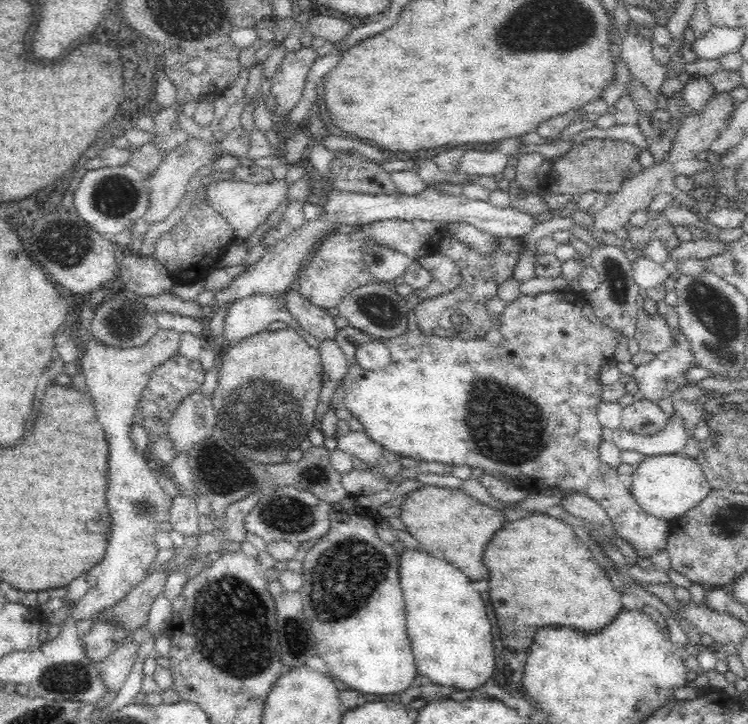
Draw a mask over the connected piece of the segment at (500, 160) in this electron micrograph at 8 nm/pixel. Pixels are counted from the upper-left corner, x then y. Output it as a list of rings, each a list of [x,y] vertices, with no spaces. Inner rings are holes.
[[[496,149],[492,151],[467,150],[461,153],[457,170],[462,174],[468,175],[488,175],[508,174],[507,165],[508,155],[498,152]]]

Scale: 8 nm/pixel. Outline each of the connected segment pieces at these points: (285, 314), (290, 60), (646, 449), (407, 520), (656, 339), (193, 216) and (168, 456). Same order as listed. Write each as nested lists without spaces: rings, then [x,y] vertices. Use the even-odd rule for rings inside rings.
[[[252,294],[252,296],[240,298],[229,306],[225,314],[221,338],[216,346],[258,334],[271,322],[276,321],[284,321],[288,328],[294,329],[296,326],[286,307],[283,294],[272,296]]]
[[[300,48],[296,51],[288,51],[273,74],[269,84],[269,95],[275,98],[275,113],[272,129],[278,134],[290,128],[288,114],[302,98],[306,76],[314,61],[319,57],[312,48]]]
[[[672,412],[666,428],[652,436],[634,434],[622,428],[613,432],[613,443],[622,450],[635,450],[645,457],[660,454],[683,454],[686,440],[690,436],[684,431],[683,419],[678,413]]]
[[[424,485],[410,492],[401,504],[400,520],[422,545],[424,552],[447,560],[470,580],[488,580],[488,567],[483,556],[488,542],[508,520],[498,509],[482,504],[460,489]]]
[[[640,306],[636,332],[634,335],[639,344],[639,350],[658,354],[666,350],[672,341],[672,332],[666,319],[660,314],[650,314],[648,306]]]
[[[252,164],[240,165],[226,172],[212,172],[203,177],[187,213],[171,230],[164,232],[154,244],[154,253],[151,258],[162,264],[162,267],[171,276],[173,284],[188,284],[195,280],[203,280],[208,273],[214,270],[217,261],[233,244],[234,231],[230,223],[207,203],[206,188],[210,186],[210,183],[220,182],[220,180],[264,184],[274,183],[274,176],[270,170]]]
[[[176,354],[154,370],[148,384],[144,387],[138,401],[133,420],[143,426],[149,440],[146,455],[167,464],[177,456],[172,443],[167,439],[167,428],[181,398],[200,389],[205,381],[206,372],[199,360],[187,360],[186,356]]]

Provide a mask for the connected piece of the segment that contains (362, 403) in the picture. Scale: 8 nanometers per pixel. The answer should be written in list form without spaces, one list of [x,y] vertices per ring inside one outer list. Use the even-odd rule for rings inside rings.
[[[440,252],[432,253],[431,256],[422,256],[416,260],[422,268],[424,268],[432,282],[424,289],[423,293],[415,293],[413,296],[406,298],[407,302],[407,329],[400,335],[387,339],[377,339],[363,333],[360,329],[351,327],[350,325],[340,328],[334,340],[340,345],[340,349],[346,355],[348,361],[348,373],[343,379],[342,388],[344,388],[344,397],[342,404],[346,405],[346,409],[355,416],[364,427],[364,432],[374,442],[380,444],[384,449],[390,452],[397,453],[402,456],[414,458],[417,462],[424,460],[424,462],[442,462],[450,466],[470,466],[471,468],[483,468],[486,474],[494,476],[499,474],[507,478],[509,482],[517,484],[524,489],[531,492],[540,492],[546,489],[557,487],[557,492],[561,494],[571,495],[574,493],[582,493],[588,495],[592,500],[595,500],[606,511],[607,516],[613,523],[615,534],[620,538],[630,542],[632,546],[636,547],[638,555],[641,557],[651,557],[652,554],[658,550],[664,550],[667,545],[668,537],[670,536],[670,522],[664,521],[651,514],[648,514],[636,502],[629,489],[625,489],[620,481],[619,473],[614,468],[610,468],[604,464],[599,457],[600,442],[602,442],[602,425],[597,417],[597,408],[600,404],[600,382],[599,375],[604,364],[611,364],[614,362],[614,350],[620,342],[623,334],[619,330],[612,329],[602,321],[598,320],[592,306],[587,303],[584,293],[576,294],[569,290],[554,290],[551,292],[540,292],[536,296],[519,295],[518,298],[508,302],[507,306],[500,315],[496,315],[491,320],[493,326],[482,337],[477,339],[467,339],[466,337],[448,333],[446,336],[427,335],[423,333],[416,324],[414,310],[421,302],[430,297],[440,297],[453,288],[458,287],[462,277],[460,277],[460,269],[450,261],[450,258],[444,256]],[[368,341],[381,341],[390,350],[391,358],[389,363],[380,372],[369,372],[363,370],[356,362],[354,354],[356,349],[363,343]]]

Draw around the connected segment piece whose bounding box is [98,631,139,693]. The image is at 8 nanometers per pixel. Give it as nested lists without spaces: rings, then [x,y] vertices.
[[[128,631],[114,652],[98,662],[98,673],[104,679],[108,691],[117,693],[120,690],[138,657],[139,646],[132,641],[132,633]]]

